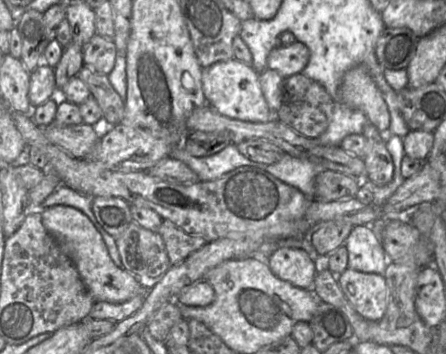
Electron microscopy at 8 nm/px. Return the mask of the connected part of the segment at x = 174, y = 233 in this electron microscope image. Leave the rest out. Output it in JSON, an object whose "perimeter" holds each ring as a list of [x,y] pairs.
{"perimeter":[[[163,220],[159,233],[165,243],[171,266],[178,264],[208,243],[204,237],[188,234],[170,220]]]}

